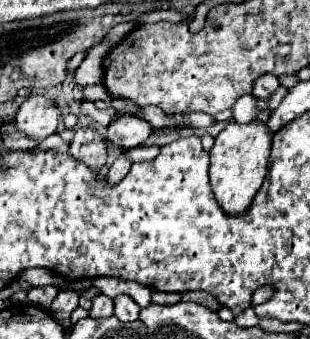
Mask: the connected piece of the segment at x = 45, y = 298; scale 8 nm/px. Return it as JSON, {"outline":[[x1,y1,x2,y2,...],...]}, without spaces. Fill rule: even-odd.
{"outline":[[33,287,29,293,27,293,27,303,29,305,35,305,35,307,41,307,41,309,49,309,51,307,51,301,55,299,55,295,59,293,57,287]]}

